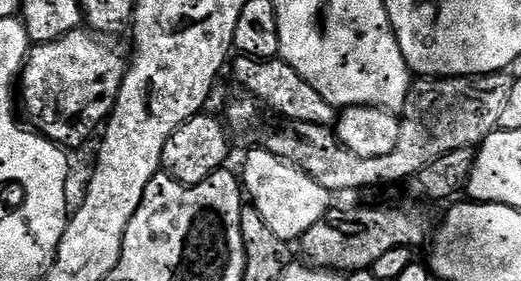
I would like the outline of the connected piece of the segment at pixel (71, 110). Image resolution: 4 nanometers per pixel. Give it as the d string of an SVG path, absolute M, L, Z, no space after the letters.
M85 28L72 31L68 35L64 35L60 39L56 39L52 43L44 43L43 45L34 45L31 48L25 65L22 67L22 75L20 78L20 109L26 112L26 117L31 121L29 124L33 126L37 132L41 133L43 137L50 141L56 141L59 145L65 147L67 150L73 151L78 149L90 136L94 133L94 128L101 126L103 122L109 118L110 114L114 112L114 104L118 101L118 92L122 86L122 78L128 68L127 62L122 62L122 57L110 45L105 45L101 36L95 35L93 32L87 31Z

